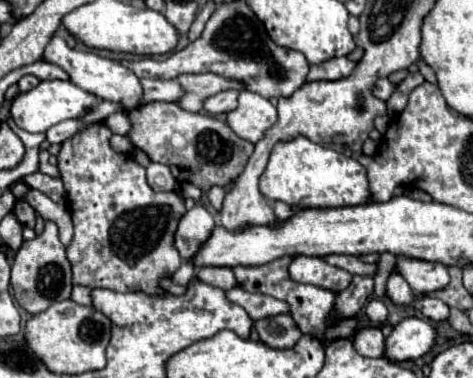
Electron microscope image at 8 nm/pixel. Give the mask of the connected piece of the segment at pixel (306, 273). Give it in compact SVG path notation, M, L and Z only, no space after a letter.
M296 256L290 264L290 278L300 284L312 284L330 292L342 292L350 284L352 274L326 264L322 258Z

